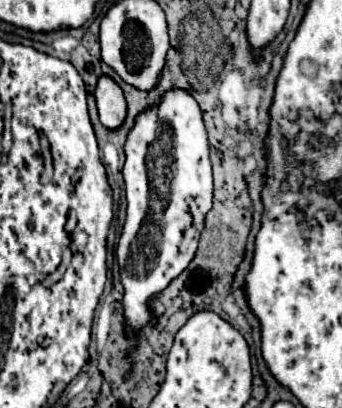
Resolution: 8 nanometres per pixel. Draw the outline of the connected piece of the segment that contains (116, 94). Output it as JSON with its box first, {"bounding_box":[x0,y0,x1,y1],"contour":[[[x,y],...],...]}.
{"bounding_box":[94,75,126,129],"contour":[[[102,75],[98,79],[94,97],[96,97],[102,125],[108,129],[120,127],[124,123],[124,117],[126,117],[126,101],[124,101],[124,93],[118,87],[118,83],[114,79]]]}

